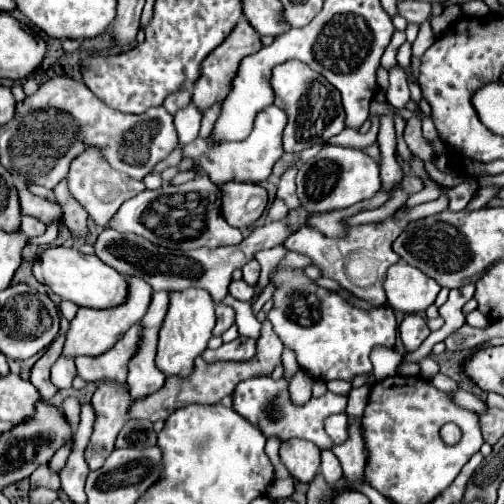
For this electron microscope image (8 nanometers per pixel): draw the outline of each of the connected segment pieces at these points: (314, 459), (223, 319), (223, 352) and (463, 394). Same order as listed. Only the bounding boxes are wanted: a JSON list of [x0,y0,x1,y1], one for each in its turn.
[[278,438,320,484],[212,304,234,336],[204,336,256,362],[450,388,486,412]]

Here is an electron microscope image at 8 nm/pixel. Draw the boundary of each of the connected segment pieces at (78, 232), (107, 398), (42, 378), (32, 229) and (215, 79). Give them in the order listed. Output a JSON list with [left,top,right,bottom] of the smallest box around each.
[[54,180,88,244],[86,380,132,470],[30,336,66,400],[22,216,46,238],[192,20,262,112]]

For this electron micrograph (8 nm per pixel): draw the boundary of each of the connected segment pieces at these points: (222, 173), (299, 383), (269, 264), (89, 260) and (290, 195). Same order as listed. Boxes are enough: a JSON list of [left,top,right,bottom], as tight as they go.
[[184,104,288,186],[289,369,313,406],[255,244,288,292],[34,248,128,308],[278,166,300,210]]

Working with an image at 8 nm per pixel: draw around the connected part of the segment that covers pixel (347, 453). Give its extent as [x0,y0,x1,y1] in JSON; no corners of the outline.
[331,418,366,480]

